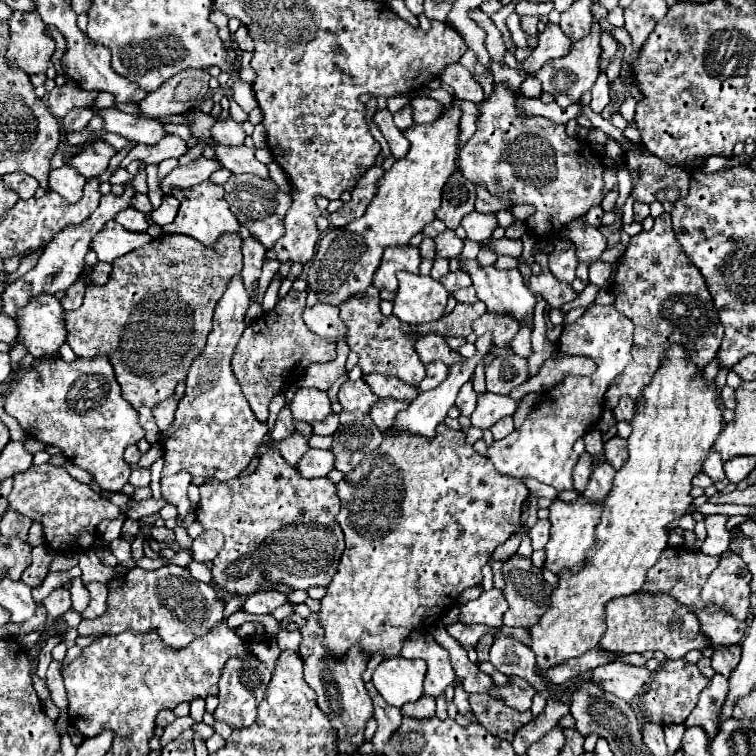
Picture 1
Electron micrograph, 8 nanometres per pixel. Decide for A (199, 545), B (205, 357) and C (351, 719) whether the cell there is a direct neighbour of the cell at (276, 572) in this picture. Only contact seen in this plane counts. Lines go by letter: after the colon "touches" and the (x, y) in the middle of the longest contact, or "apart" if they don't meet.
A: touches (223, 541)
B: touches (222, 480)
C: apart

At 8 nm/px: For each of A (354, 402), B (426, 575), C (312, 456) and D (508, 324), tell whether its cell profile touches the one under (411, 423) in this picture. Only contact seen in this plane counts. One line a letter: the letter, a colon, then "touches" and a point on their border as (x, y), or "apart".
A: apart
B: touches (418, 434)
C: apart
D: touches (490, 335)

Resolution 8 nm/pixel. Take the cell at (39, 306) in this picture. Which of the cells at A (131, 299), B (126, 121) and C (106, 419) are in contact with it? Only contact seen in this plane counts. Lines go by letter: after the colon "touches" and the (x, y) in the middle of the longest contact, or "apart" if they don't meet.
A: touches (65, 326)
B: apart
C: touches (47, 356)

